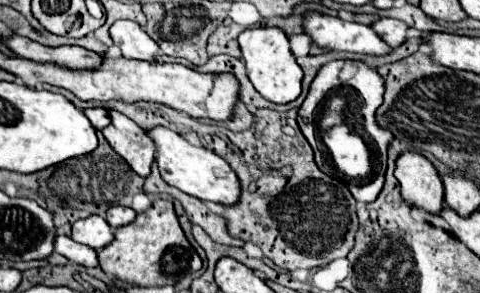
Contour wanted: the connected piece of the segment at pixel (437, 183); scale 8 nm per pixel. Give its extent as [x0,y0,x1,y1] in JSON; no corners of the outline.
[395,153,443,215]

